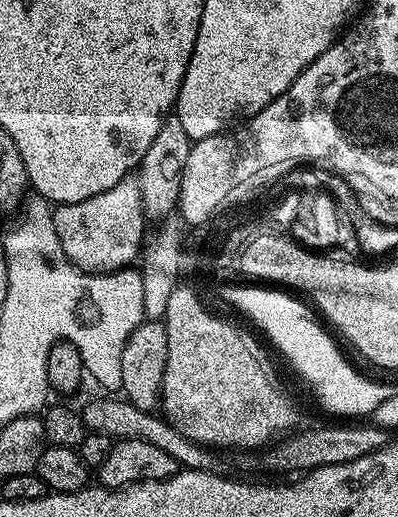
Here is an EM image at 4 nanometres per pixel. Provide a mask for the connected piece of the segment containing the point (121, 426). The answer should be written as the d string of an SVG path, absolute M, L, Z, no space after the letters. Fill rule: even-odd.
M113 395L101 396L105 397L99 398L98 401L87 402L85 409L83 408L85 428L88 432L102 433L108 437L123 441L127 439L143 439L143 443L151 443L155 447L160 447L163 451L167 451L167 455L171 455L171 459L175 459L178 466L187 469L208 469L213 471L218 468L216 459L212 457L214 454L206 446L197 441L187 439L177 428L169 424L164 416L148 409L135 407L124 399L116 401L113 398L116 396Z

